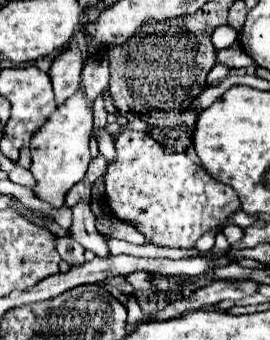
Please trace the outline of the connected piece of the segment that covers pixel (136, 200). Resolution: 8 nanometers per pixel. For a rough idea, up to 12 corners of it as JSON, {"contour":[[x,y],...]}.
{"contour":[[123,132],[105,202],[191,248],[241,206],[189,154]]}

